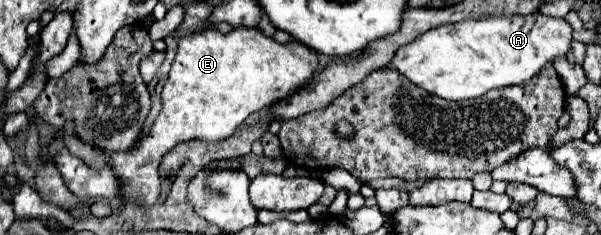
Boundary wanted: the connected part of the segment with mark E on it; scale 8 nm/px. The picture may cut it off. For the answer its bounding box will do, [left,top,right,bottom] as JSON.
[35,28,317,212]

